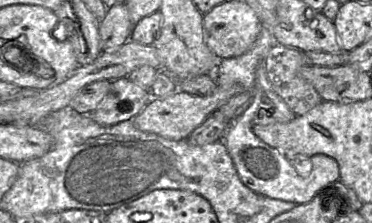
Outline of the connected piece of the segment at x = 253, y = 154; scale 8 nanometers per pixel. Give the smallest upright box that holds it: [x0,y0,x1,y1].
[222,97,340,205]

